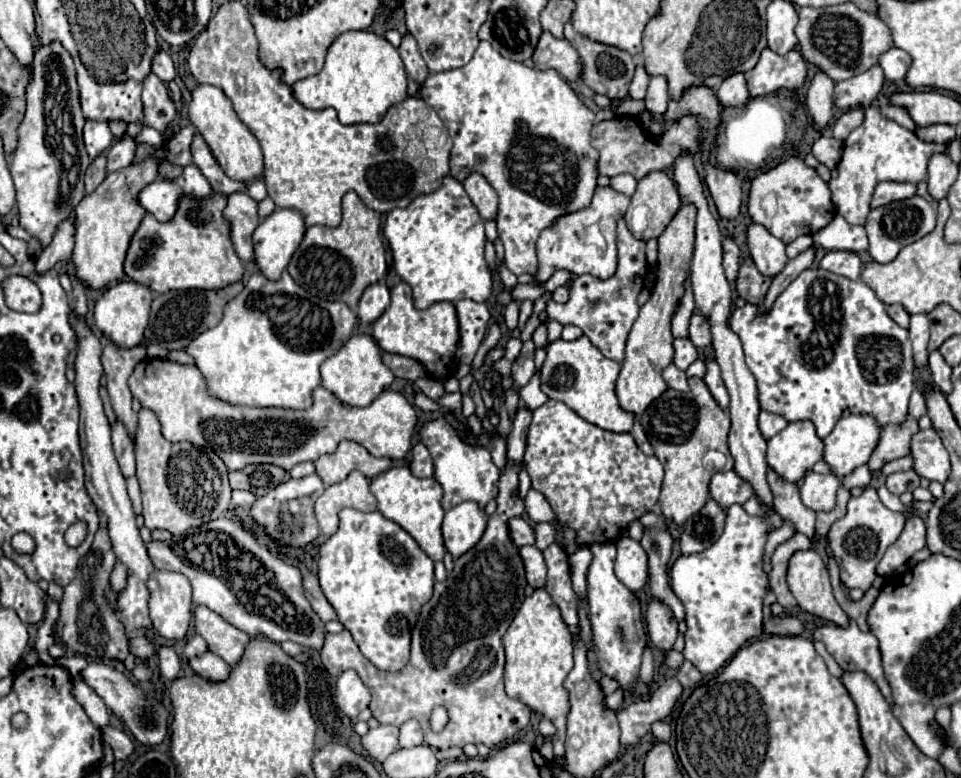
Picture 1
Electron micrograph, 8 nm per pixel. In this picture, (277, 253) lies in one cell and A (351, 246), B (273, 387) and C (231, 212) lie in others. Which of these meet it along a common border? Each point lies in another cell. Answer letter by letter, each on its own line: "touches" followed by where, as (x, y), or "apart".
A: touches (297, 248)
B: touches (266, 277)
C: touches (252, 241)

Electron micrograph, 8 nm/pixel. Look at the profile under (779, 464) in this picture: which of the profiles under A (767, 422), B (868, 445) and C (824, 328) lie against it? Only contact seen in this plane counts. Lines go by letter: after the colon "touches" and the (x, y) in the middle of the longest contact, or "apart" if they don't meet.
A: touches (777, 432)
B: touches (823, 449)
C: touches (813, 426)

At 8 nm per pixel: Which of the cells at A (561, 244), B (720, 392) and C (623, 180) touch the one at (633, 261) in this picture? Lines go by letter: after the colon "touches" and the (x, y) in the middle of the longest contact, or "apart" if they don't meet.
A: touches (616, 256)
B: apart
C: apart

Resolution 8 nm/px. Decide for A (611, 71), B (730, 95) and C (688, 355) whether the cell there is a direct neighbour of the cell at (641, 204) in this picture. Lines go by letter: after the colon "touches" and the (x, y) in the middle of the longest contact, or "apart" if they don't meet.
A: apart
B: apart
C: apart

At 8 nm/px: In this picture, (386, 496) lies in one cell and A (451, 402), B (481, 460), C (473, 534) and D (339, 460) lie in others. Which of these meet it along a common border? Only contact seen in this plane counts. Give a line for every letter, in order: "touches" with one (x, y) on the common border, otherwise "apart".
A: apart
B: touches (442, 492)
C: touches (441, 532)
D: touches (380, 473)

